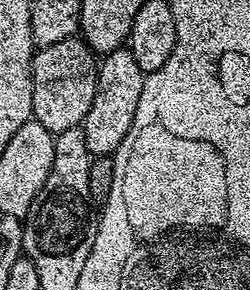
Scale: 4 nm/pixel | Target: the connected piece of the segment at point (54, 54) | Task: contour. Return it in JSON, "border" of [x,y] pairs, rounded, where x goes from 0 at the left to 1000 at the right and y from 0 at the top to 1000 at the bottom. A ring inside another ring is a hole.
{"border":[[[308,124],[156,166],[132,186],[124,224],[132,407],[220,466],[324,434],[376,348],[388,228],[368,169]]]}

